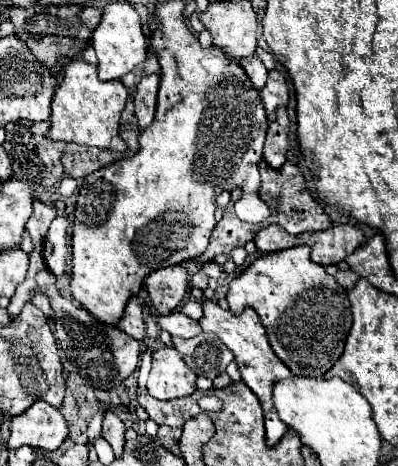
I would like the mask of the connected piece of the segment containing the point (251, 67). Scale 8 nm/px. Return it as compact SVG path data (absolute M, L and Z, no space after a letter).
M258 55L244 57L244 59L240 59L240 65L242 65L244 71L248 73L252 85L254 85L256 89L262 89L264 83L266 83L266 79L268 79L268 71L266 71L264 63L260 61L260 57L258 57Z

